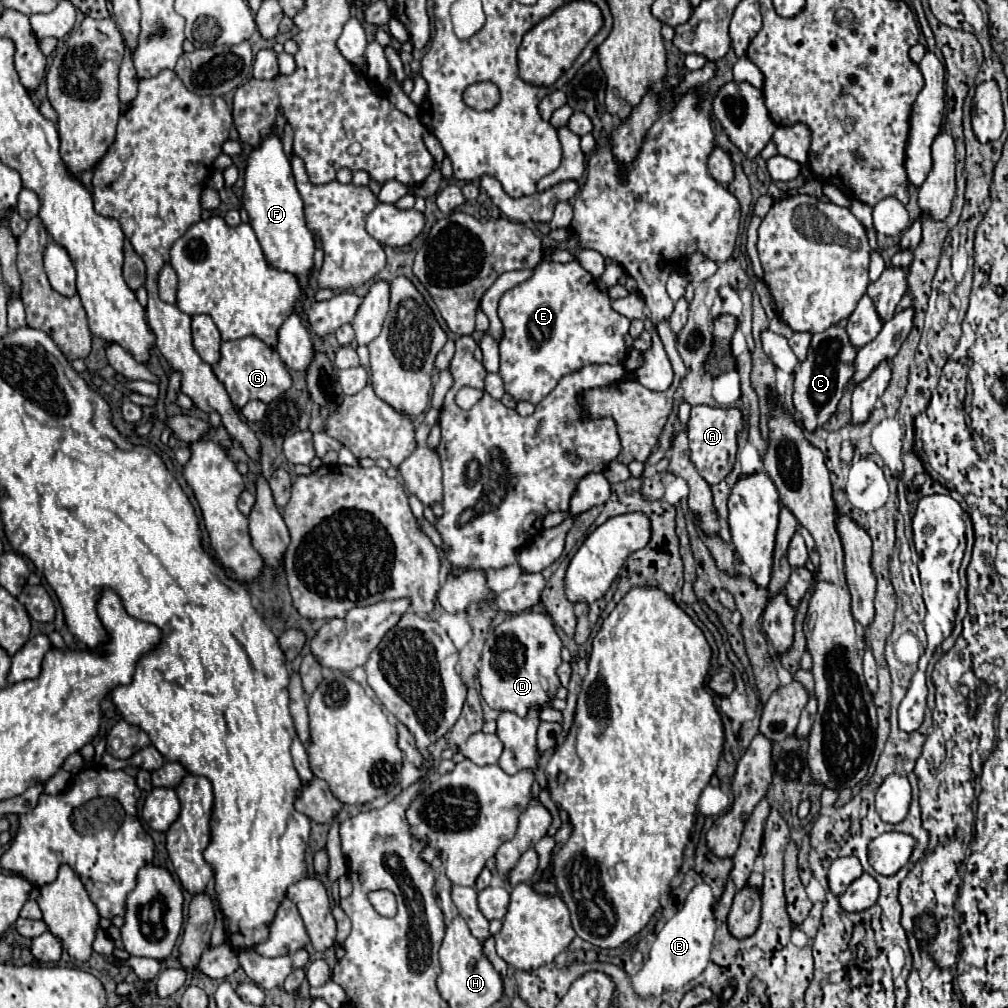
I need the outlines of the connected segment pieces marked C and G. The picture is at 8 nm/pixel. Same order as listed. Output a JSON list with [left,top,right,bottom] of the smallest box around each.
[[794,325,858,431],[212,337,292,409]]

